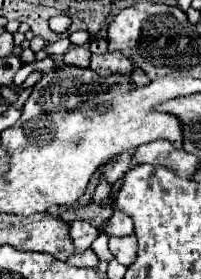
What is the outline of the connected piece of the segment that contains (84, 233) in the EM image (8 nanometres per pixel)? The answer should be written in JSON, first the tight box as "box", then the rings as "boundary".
{"box":[70,221,98,253],"boundary":[[[74,221],[70,223],[70,237],[74,241],[74,247],[76,247],[76,253],[82,253],[86,251],[92,241],[98,237],[98,229],[92,227],[90,223],[86,221]]]}

